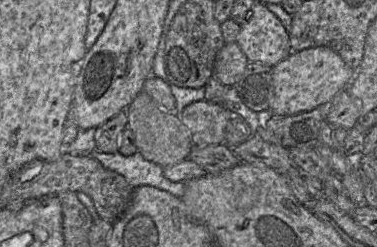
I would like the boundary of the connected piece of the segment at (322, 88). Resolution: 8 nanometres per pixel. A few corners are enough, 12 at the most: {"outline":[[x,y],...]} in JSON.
{"outline":[[332,48],[272,67],[273,115],[330,104],[356,71]]}

